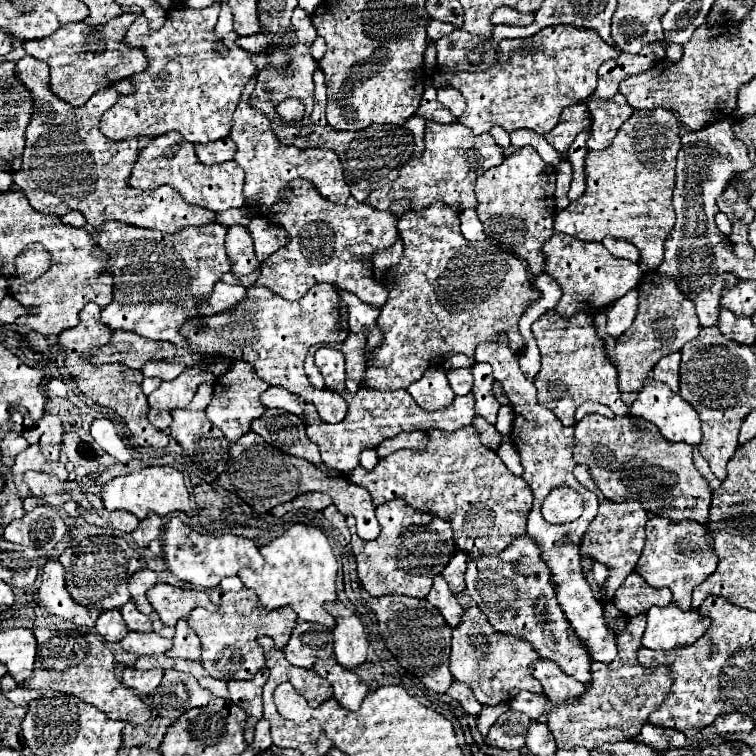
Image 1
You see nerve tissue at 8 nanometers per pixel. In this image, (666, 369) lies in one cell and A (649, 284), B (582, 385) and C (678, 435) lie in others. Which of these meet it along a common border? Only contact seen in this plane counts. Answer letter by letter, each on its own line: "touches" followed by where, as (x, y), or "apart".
A: touches (662, 357)
B: apart
C: touches (666, 385)

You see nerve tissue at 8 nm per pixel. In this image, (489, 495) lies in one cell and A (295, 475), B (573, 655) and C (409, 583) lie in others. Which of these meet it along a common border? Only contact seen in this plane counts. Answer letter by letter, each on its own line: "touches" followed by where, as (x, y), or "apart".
A: touches (362, 487)
B: touches (498, 554)
C: touches (429, 514)

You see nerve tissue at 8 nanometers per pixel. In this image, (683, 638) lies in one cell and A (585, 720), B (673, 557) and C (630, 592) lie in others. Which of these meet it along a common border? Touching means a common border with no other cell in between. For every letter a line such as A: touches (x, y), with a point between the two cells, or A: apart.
A: touches (643, 631)
B: touches (679, 607)
C: touches (658, 607)

